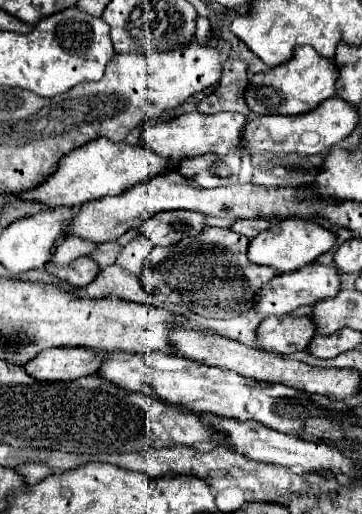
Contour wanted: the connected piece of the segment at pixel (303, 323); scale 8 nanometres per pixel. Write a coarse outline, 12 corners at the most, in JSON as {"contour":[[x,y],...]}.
{"contour":[[268,316],[260,346],[306,350],[316,334],[312,316]]}

